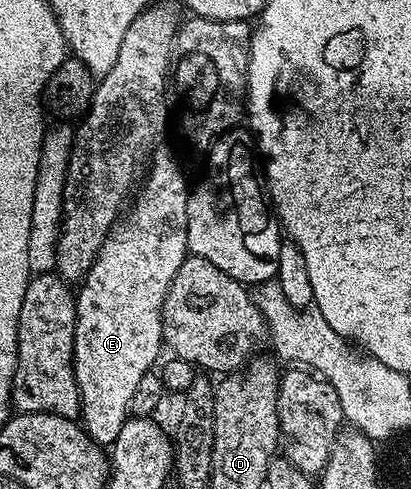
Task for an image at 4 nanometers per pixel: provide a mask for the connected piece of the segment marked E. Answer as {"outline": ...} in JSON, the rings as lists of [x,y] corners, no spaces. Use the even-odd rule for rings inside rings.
{"outline":[[[163,147],[155,148],[144,180],[118,224],[110,230],[102,249],[76,293],[77,325],[74,328],[74,382],[78,385],[80,424],[103,447],[113,446],[120,427],[128,420],[132,395],[144,375],[155,368],[158,352],[163,352],[162,308],[188,250],[188,199],[192,189],[186,186],[182,165]]]}

